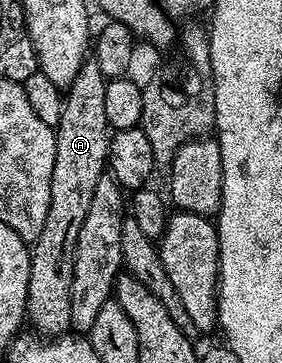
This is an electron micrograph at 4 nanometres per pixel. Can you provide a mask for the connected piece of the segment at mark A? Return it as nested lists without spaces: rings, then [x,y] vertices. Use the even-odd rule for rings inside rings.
[[[94,59],[84,61],[81,71],[77,71],[77,79],[73,79],[65,91],[61,119],[54,126],[57,155],[53,159],[53,183],[49,187],[49,215],[45,215],[45,227],[41,227],[41,235],[37,235],[30,246],[27,292],[26,320],[30,328],[43,339],[64,336],[71,329],[69,298],[73,292],[73,259],[77,251],[77,235],[81,231],[81,223],[85,223],[85,214],[89,212],[89,202],[93,200],[97,179],[101,179],[107,169],[107,148],[111,142],[111,133],[105,119],[105,87],[108,80],[105,75],[101,75],[101,67],[97,67]]]

